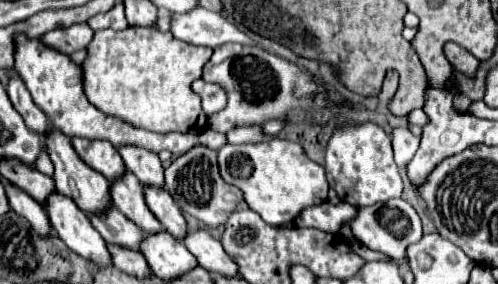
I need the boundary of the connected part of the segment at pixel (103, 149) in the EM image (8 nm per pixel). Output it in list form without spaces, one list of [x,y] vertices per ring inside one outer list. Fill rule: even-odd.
[[[71,139],[71,141],[75,151],[81,155],[81,159],[89,167],[105,175],[109,181],[117,179],[125,171],[121,155],[109,141],[103,139]]]

